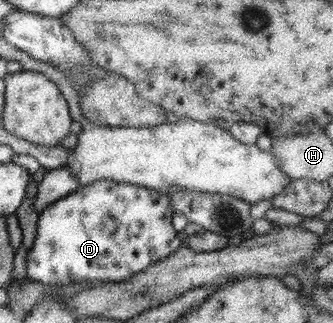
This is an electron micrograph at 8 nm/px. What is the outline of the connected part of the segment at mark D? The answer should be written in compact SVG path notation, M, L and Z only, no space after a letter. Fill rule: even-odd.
M109 179L80 186L39 214L37 234L25 257L27 278L53 287L74 282L127 281L181 246L171 222L175 212L166 194L147 187ZM108 217L117 221L114 232L102 228Z

